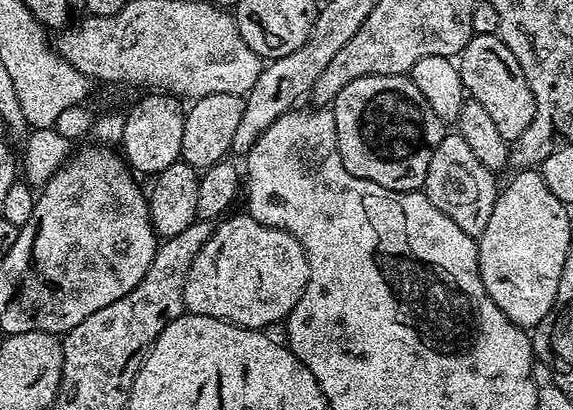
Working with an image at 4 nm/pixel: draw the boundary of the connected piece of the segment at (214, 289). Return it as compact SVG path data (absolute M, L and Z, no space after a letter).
M248 215L233 216L226 216L214 228L211 239L207 239L199 255L195 255L195 263L191 263L191 271L185 280L185 307L195 315L207 315L242 325L245 329L265 331L276 321L284 322L295 303L299 303L299 295L303 295L309 278L307 255L299 239L287 231L259 223Z

